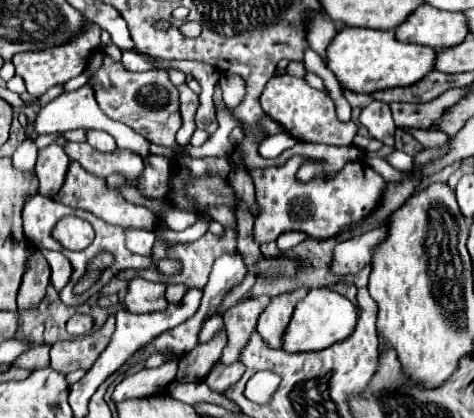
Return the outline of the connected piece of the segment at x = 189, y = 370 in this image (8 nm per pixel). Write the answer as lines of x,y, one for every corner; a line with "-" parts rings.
218,333
212,341
208,343
198,343
182,361
180,361
180,369
176,373
176,381
178,383
198,383
202,381
210,367
220,359
222,349
226,345
226,333

